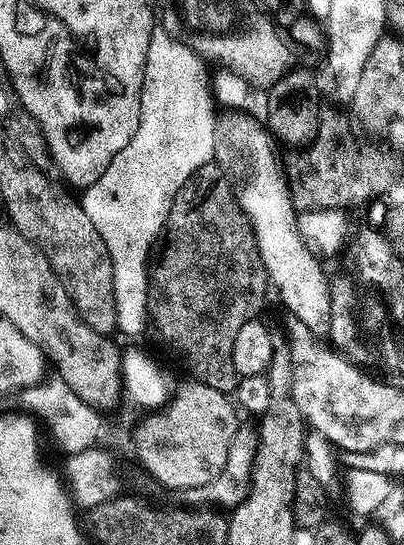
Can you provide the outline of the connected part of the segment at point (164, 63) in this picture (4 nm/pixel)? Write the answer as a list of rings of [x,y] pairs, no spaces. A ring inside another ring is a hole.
[[[150,33],[150,41],[148,42],[148,54],[146,55],[146,65],[142,70],[142,98],[138,106],[138,125],[132,134],[132,138],[128,142],[128,146],[124,146],[124,150],[120,150],[116,154],[116,158],[112,158],[112,162],[104,170],[104,174],[100,174],[100,178],[96,178],[94,184],[90,184],[81,193],[80,203],[84,214],[88,214],[88,218],[92,218],[92,226],[96,226],[96,234],[100,234],[102,244],[106,247],[106,251],[112,262],[112,290],[114,291],[114,301],[116,302],[116,314],[113,319],[118,323],[118,328],[126,336],[138,336],[142,331],[147,331],[148,317],[148,278],[150,273],[148,265],[152,259],[152,249],[155,247],[156,241],[161,237],[162,230],[166,226],[166,219],[172,210],[172,202],[176,198],[176,194],[185,184],[185,180],[193,174],[193,170],[197,167],[204,167],[210,163],[213,157],[214,146],[216,143],[216,116],[214,120],[214,112],[210,109],[210,92],[212,96],[212,80],[206,77],[207,65],[202,57],[191,51],[183,41],[161,33]]]

